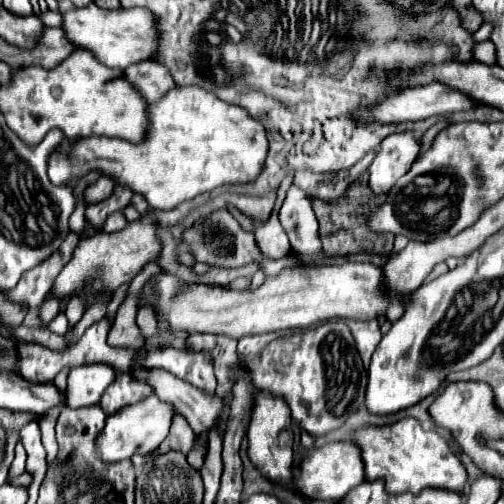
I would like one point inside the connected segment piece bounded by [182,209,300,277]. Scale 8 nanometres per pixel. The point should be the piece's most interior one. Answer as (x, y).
(217, 240)

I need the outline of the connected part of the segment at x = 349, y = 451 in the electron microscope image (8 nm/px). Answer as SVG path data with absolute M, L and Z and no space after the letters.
M350 441L328 443L320 449L310 451L300 463L300 475L294 477L292 487L298 495L306 499L324 499L324 501L342 501L344 495L362 483L362 457L358 457L358 449L350 445Z

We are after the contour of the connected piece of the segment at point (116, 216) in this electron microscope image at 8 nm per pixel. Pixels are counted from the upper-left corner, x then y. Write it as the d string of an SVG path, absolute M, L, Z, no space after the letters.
M114 211L114 213L106 219L106 225L102 227L102 231L104 231L104 233L116 233L116 231L122 231L126 225L128 225L128 221L124 219L124 213L122 213L122 211Z

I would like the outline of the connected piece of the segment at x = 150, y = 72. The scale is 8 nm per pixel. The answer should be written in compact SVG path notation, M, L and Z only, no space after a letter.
M140 61L124 69L124 79L140 91L140 95L150 103L154 97L166 93L166 89L174 87L174 79L164 65L156 65L152 61Z

